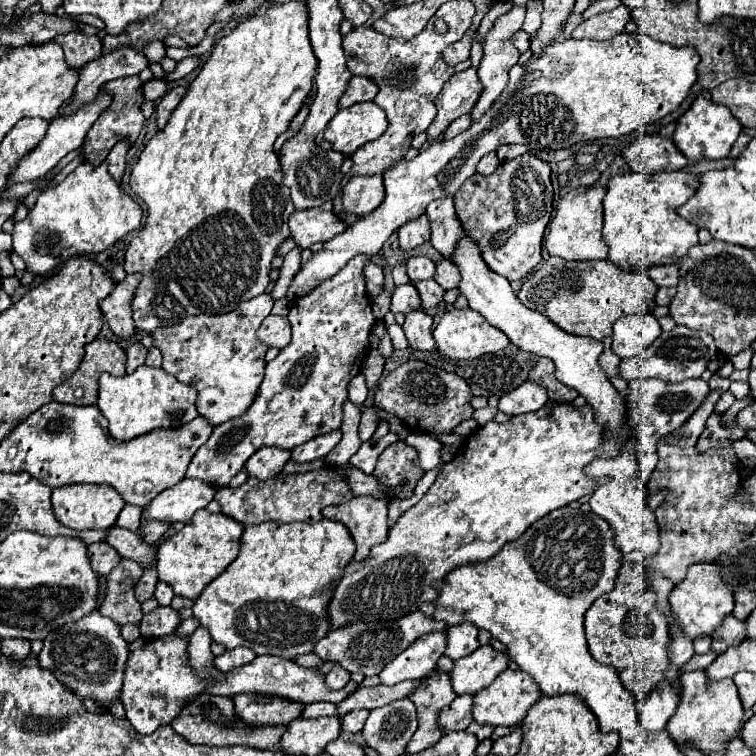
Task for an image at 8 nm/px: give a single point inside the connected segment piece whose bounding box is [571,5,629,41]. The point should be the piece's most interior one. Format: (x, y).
(607, 25)

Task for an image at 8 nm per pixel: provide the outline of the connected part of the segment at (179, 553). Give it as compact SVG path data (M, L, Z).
M207 509L197 511L189 525L171 535L167 541L159 543L159 579L165 579L173 587L175 595L197 599L205 585L209 585L209 581L221 575L227 569L227 565L239 555L243 531L245 527L241 523L229 519L223 513L209 513Z

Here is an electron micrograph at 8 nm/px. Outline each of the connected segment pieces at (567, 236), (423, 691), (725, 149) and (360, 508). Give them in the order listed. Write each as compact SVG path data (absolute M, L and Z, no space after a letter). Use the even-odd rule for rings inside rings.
M575 187L559 199L555 217L549 223L549 235L545 247L549 255L557 255L567 261L593 261L607 259L607 243L601 239L603 229L603 187Z
M435 669L429 677L419 681L413 693L409 693L409 699L415 705L419 727L409 741L407 753L417 753L431 747L441 737L441 731L437 731L437 711L455 699L449 673Z
M701 95L695 99L691 109L677 121L677 131L673 135L673 141L691 163L697 163L703 159L727 159L739 133L741 133L741 123L737 123L737 119L729 113L729 109L715 105L711 99Z
M357 497L341 507L325 507L323 515L327 519L343 523L357 543L353 561L367 559L373 545L379 545L387 539L389 517L387 517L385 499Z

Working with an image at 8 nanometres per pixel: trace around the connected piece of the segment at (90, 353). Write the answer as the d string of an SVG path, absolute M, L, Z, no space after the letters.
M97 337L85 347L85 357L79 369L53 391L53 401L71 405L93 405L97 401L97 381L103 371L115 377L123 377L125 351L113 341Z

